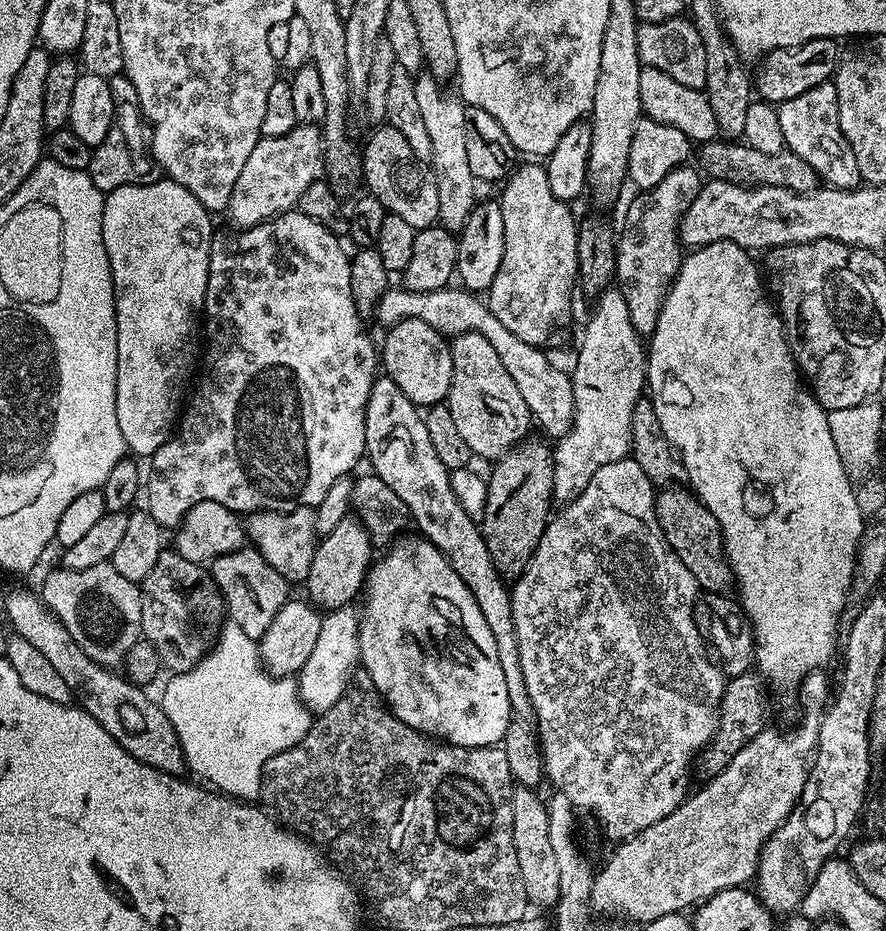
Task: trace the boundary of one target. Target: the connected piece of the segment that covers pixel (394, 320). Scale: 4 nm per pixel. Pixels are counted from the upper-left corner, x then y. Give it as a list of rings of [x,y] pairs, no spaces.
[[[403,286],[389,287],[388,291],[382,294],[382,298],[376,301],[375,319],[378,318],[384,323],[384,326],[391,326],[402,322],[406,318],[418,318],[422,322],[426,322],[430,326],[434,326],[434,330],[444,333],[445,337],[461,336],[463,332],[477,332],[482,334],[482,338],[486,338],[486,342],[490,342],[490,346],[494,346],[494,351],[498,354],[498,358],[502,358],[502,366],[506,366],[506,374],[510,374],[510,378],[514,378],[514,386],[518,386],[518,390],[522,390],[522,398],[526,401],[526,406],[530,410],[533,421],[545,432],[545,437],[559,438],[564,436],[572,428],[572,419],[574,418],[574,390],[572,389],[572,377],[567,371],[564,372],[556,364],[548,361],[548,352],[535,348],[532,344],[522,342],[522,338],[518,338],[518,334],[510,334],[510,330],[506,330],[506,326],[502,326],[502,322],[498,322],[498,318],[494,318],[494,314],[489,310],[487,303],[479,295],[473,294],[460,286],[449,286],[439,288],[433,292],[411,292],[409,288]]]

